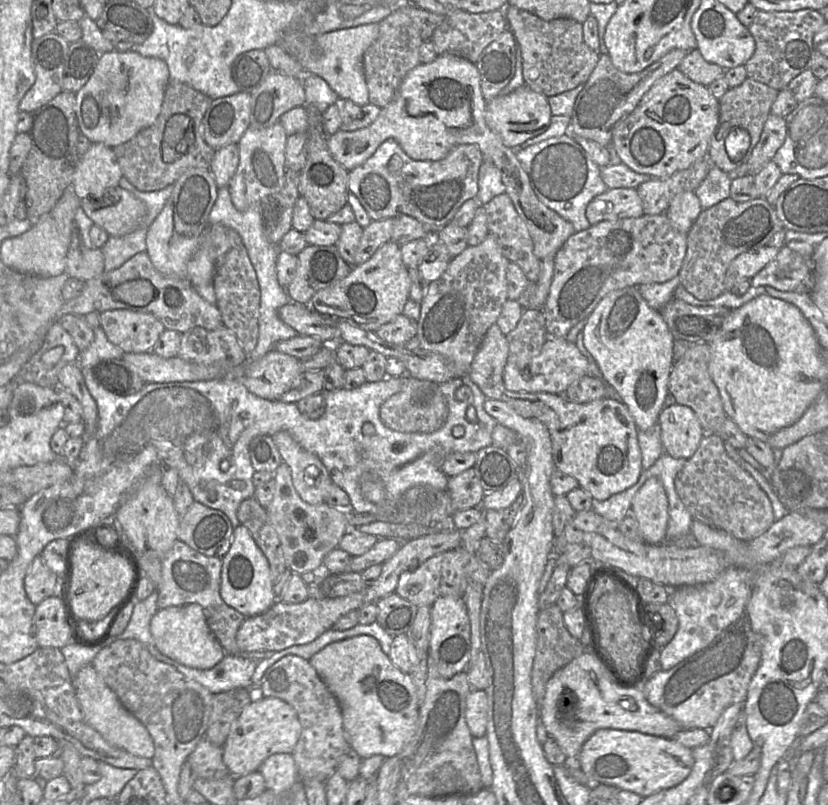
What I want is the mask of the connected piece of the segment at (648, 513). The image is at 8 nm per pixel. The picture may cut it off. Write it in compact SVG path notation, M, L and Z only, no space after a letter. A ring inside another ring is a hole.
M651 477L642 484L631 501L630 514L636 519L644 542L650 545L667 542L668 498L658 478Z

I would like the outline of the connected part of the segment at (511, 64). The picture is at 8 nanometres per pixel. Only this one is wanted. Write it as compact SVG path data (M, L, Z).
M510 29L488 45L475 63L480 74L484 99L498 97L514 76L516 68L516 40Z

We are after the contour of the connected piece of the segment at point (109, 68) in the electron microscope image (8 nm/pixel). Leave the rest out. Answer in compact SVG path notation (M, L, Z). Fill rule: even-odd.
M133 50L101 53L98 63L87 83L76 93L75 113L80 131L92 142L112 148L121 145L141 130L152 126L162 109L169 68L160 58L145 57Z

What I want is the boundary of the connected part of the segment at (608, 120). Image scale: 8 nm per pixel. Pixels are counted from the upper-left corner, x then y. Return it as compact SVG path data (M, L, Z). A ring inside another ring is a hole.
M681 49L671 50L643 71L631 74L618 70L608 53L600 53L596 67L576 98L569 134L609 146L613 128L634 111L657 80L678 68L687 53L688 51Z

